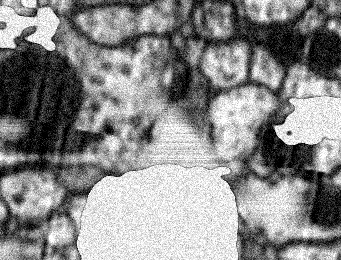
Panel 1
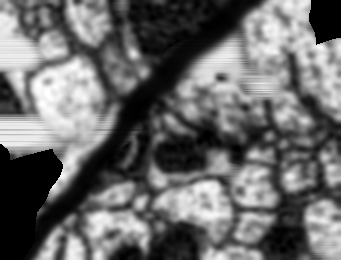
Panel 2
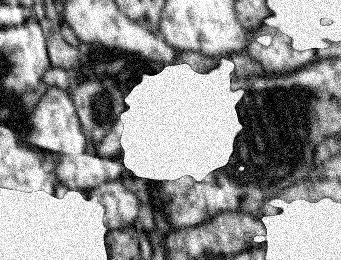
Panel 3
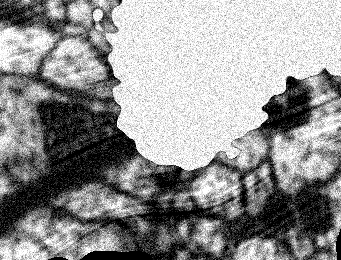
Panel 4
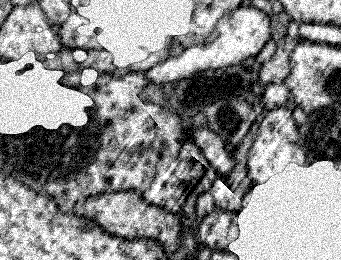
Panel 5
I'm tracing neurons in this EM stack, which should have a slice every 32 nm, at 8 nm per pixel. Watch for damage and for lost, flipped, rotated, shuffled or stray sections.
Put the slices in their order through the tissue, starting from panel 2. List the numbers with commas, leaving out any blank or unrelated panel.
2, 1, 3, 4, 5

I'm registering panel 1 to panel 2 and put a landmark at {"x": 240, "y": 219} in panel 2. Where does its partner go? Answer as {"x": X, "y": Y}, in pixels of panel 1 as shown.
{"x": 259, "y": 80}

